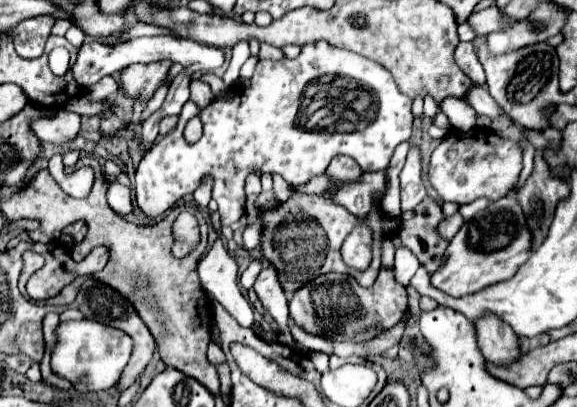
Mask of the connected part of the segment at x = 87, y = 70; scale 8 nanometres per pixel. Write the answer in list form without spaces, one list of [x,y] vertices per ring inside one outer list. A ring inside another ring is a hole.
[[[138,37],[138,39],[130,39],[130,41],[124,41],[124,43],[116,43],[116,45],[108,45],[108,43],[102,43],[102,41],[96,41],[96,39],[88,39],[84,41],[84,45],[80,47],[80,53],[78,53],[78,59],[72,67],[72,73],[74,73],[74,79],[84,85],[84,87],[90,87],[92,83],[100,81],[104,75],[112,75],[116,73],[118,69],[124,69],[132,63],[142,63],[142,61],[162,61],[162,59],[168,59],[168,61],[176,61],[176,63],[182,63],[184,65],[184,71],[172,81],[170,89],[168,89],[168,95],[162,103],[162,107],[152,113],[146,121],[144,121],[144,127],[142,127],[142,133],[140,133],[140,147],[150,147],[156,139],[158,139],[158,125],[160,125],[160,119],[166,117],[166,115],[178,115],[182,105],[190,99],[190,77],[196,73],[196,71],[208,71],[208,69],[216,69],[224,63],[224,53],[216,47],[208,47],[208,45],[200,45],[196,41],[188,41],[188,39],[178,39],[178,37]]]

